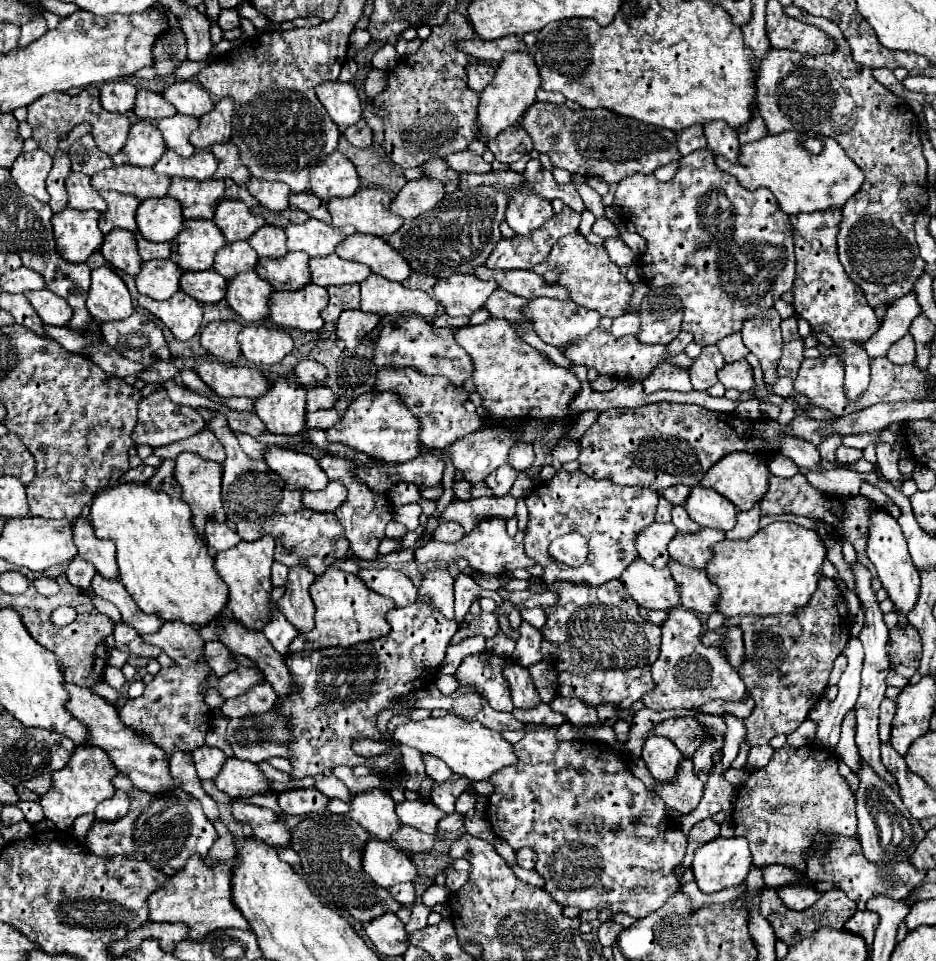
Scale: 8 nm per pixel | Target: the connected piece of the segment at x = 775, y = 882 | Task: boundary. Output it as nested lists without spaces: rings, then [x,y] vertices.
[[[774,863],[774,865],[768,865],[762,869],[762,879],[764,879],[766,887],[780,887],[780,885],[788,883],[788,879],[806,879],[806,877],[794,873],[792,869],[788,869],[784,865]]]

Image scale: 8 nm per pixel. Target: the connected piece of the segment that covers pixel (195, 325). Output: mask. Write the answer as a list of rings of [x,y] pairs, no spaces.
[[[178,291],[166,301],[156,301],[148,295],[140,295],[138,303],[146,311],[154,313],[178,341],[192,339],[202,325],[202,305],[196,299],[184,295],[184,291]]]

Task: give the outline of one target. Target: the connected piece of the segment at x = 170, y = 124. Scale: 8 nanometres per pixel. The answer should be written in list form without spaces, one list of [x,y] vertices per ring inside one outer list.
[[[176,113],[174,117],[158,121],[158,129],[166,141],[166,147],[174,149],[182,157],[190,157],[196,151],[188,141],[190,133],[196,127],[198,127],[198,119],[190,115],[182,115],[182,113]]]

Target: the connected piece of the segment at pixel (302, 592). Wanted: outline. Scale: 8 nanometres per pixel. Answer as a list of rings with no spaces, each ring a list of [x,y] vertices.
[[[294,565],[288,569],[288,581],[284,585],[284,595],[276,603],[276,607],[286,615],[286,619],[302,633],[310,631],[314,623],[314,603],[310,599],[308,587],[316,575],[310,571],[310,567]]]

